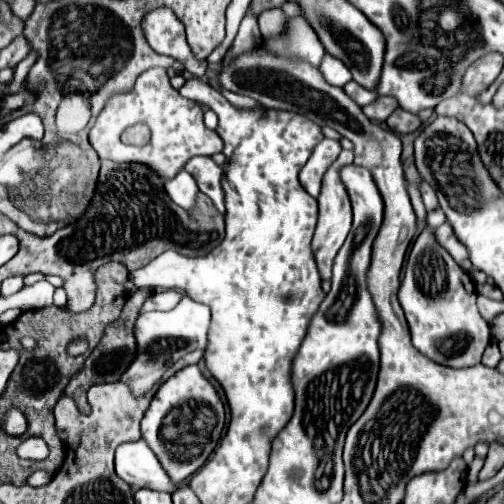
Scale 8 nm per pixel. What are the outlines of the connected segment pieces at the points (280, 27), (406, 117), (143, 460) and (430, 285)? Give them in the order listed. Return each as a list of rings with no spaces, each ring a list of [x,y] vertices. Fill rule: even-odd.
[[[272,8],[272,10],[266,10],[264,14],[258,14],[260,34],[264,38],[272,38],[272,34],[284,32],[286,22],[288,22],[288,16],[282,12],[282,8]]]
[[[398,108],[398,110],[386,120],[386,124],[388,124],[388,128],[390,128],[394,134],[402,136],[402,134],[416,132],[416,130],[420,128],[420,124],[422,124],[422,118],[420,118],[418,114],[410,114],[410,112]]]
[[[144,440],[120,444],[116,448],[116,474],[134,488],[152,488],[174,492],[174,484],[160,466]]]
[[[428,226],[420,232],[410,250],[404,280],[398,290],[398,302],[404,310],[412,344],[418,352],[450,368],[480,364],[486,346],[492,340],[490,324],[476,308],[476,288],[472,278],[454,262],[448,252],[442,250],[440,242],[436,242],[434,230]]]

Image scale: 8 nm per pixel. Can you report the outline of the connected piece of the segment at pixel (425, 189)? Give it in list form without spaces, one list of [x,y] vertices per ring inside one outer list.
[[[422,182],[420,192],[422,192],[422,200],[424,200],[426,210],[434,210],[438,206],[438,200],[436,200],[436,194],[434,194],[432,186],[428,186],[428,182]]]

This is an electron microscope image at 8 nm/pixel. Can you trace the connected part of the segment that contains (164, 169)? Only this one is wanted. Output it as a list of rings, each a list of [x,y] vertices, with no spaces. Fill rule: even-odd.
[[[150,68],[132,86],[130,92],[124,94],[114,94],[104,110],[100,112],[96,124],[92,126],[90,132],[90,142],[96,144],[96,152],[100,158],[108,158],[114,162],[140,162],[148,166],[150,170],[156,170],[156,174],[162,174],[164,180],[174,178],[188,158],[194,156],[214,156],[222,152],[224,142],[220,136],[204,126],[202,118],[204,110],[200,108],[198,102],[186,100],[170,86],[170,78],[166,70],[160,68]],[[136,122],[146,122],[152,130],[152,138],[146,146],[126,146],[120,144],[120,132],[124,132],[126,126],[132,126]]]

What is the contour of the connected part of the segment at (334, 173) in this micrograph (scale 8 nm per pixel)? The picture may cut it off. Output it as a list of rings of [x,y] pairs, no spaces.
[[[342,150],[340,152],[338,160],[330,166],[330,170],[324,176],[322,192],[318,196],[318,224],[316,224],[316,232],[314,232],[314,238],[312,238],[312,252],[314,252],[314,258],[316,258],[316,264],[318,264],[322,280],[330,280],[332,278],[332,262],[334,262],[334,258],[336,258],[340,246],[344,244],[344,240],[346,240],[346,236],[350,232],[350,226],[352,226],[350,198],[346,194],[344,184],[340,182],[340,176],[338,176],[338,170],[344,164],[352,164],[352,160],[354,160],[352,150]]]

